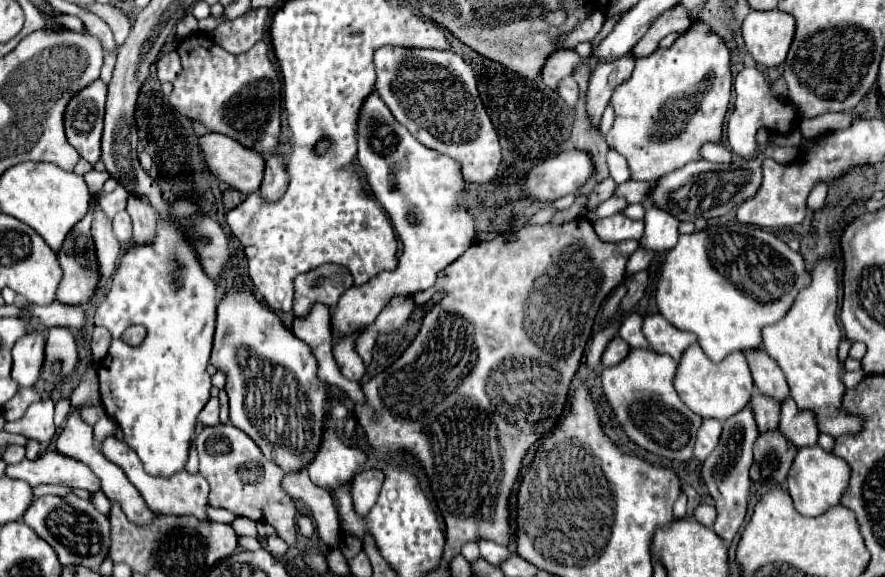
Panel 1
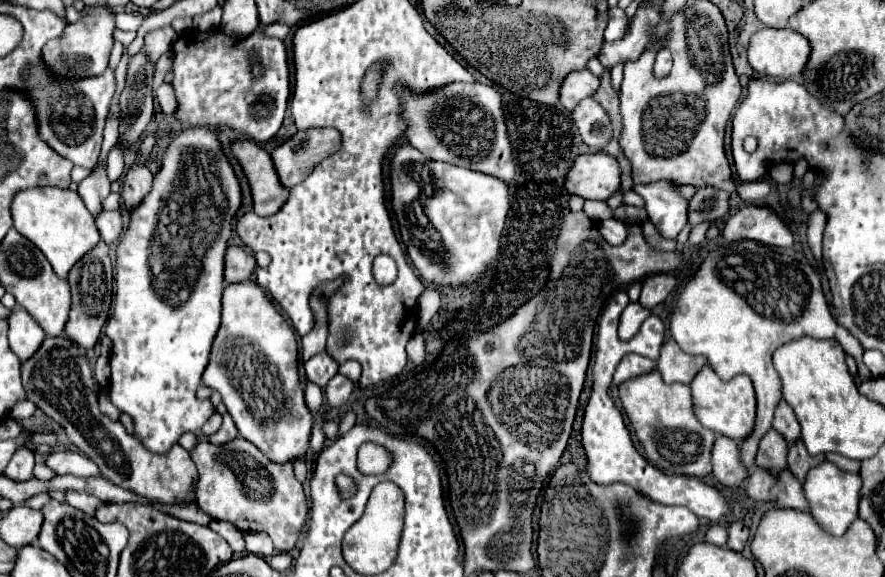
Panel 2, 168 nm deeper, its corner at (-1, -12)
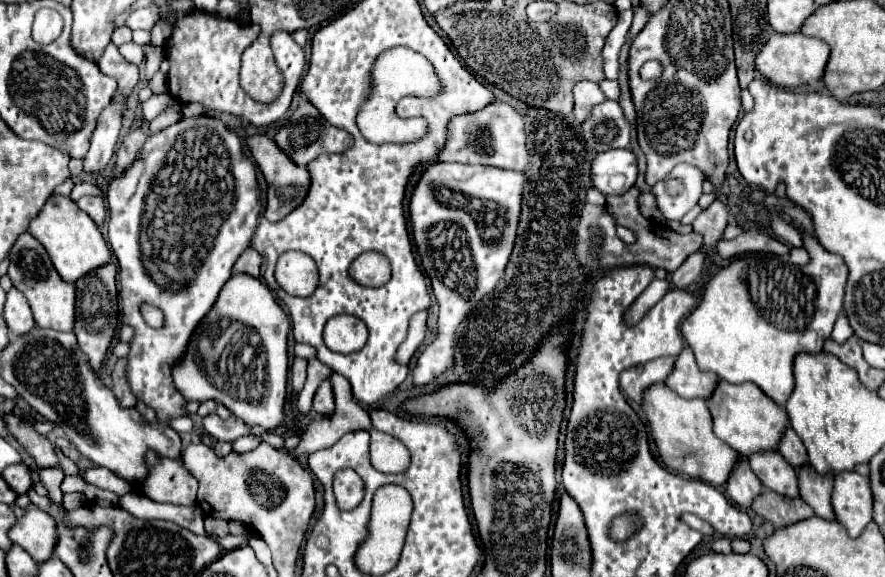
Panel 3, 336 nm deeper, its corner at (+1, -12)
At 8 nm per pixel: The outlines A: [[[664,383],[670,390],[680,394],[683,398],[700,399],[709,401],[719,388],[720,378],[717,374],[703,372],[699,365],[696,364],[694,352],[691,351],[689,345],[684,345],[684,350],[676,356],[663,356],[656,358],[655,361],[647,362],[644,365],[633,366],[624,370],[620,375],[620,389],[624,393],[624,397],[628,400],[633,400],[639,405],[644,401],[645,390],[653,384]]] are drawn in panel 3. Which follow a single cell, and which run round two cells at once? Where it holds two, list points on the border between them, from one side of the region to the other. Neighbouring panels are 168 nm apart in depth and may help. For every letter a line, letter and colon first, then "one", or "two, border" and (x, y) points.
A: two, border (676, 357), (675, 364), (664, 383)

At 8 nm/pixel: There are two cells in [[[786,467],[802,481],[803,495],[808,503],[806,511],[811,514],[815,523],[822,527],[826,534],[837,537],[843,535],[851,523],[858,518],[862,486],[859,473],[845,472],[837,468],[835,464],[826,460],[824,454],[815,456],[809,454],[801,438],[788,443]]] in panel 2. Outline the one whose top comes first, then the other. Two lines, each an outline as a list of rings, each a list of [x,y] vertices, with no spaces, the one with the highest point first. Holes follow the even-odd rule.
[[[801,438],[788,443],[786,467],[791,470],[792,474],[797,475],[800,481],[805,479],[807,471],[823,463],[825,459],[826,457],[824,454],[816,454],[815,456],[809,454]]]
[[[825,459],[823,463],[807,471],[805,479],[802,480],[803,495],[808,503],[806,511],[826,534],[841,536],[858,518],[861,486],[859,473],[845,472]]]

